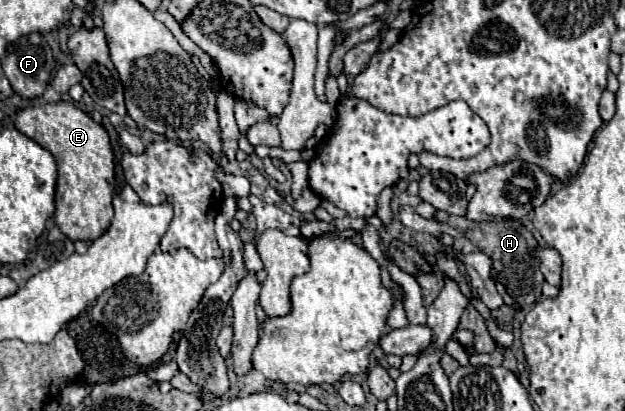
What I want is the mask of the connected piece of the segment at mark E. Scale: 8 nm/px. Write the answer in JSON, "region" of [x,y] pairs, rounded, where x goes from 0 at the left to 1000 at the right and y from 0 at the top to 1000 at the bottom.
{"region":[[[96,246],[86,255],[42,260],[29,270],[26,314],[42,333],[77,363],[93,401],[90,445],[90,518],[86,543],[99,557],[112,586],[150,586],[173,552],[182,528],[182,372],[176,333],[163,304],[147,294],[122,255]]]}

